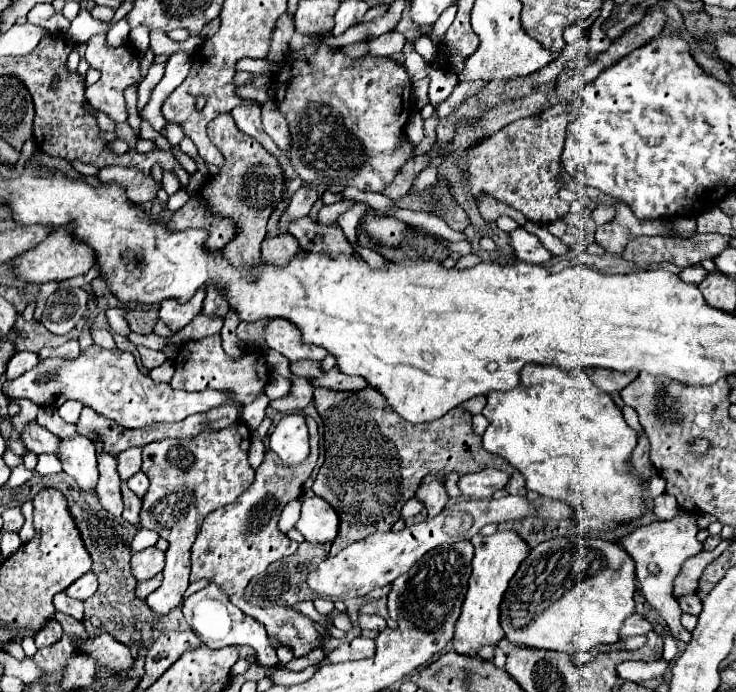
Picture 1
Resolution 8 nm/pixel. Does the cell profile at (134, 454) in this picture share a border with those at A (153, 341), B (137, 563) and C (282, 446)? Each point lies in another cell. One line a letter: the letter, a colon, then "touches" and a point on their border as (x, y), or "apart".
A: apart
B: apart
C: apart

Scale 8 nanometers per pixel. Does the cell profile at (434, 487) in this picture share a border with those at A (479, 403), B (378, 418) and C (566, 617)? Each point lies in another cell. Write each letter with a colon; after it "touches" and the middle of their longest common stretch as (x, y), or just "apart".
A: apart
B: touches (425, 478)
C: apart

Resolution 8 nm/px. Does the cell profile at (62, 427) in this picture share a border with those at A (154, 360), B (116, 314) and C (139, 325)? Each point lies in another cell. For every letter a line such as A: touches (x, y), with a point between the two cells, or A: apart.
A: apart
B: apart
C: apart

